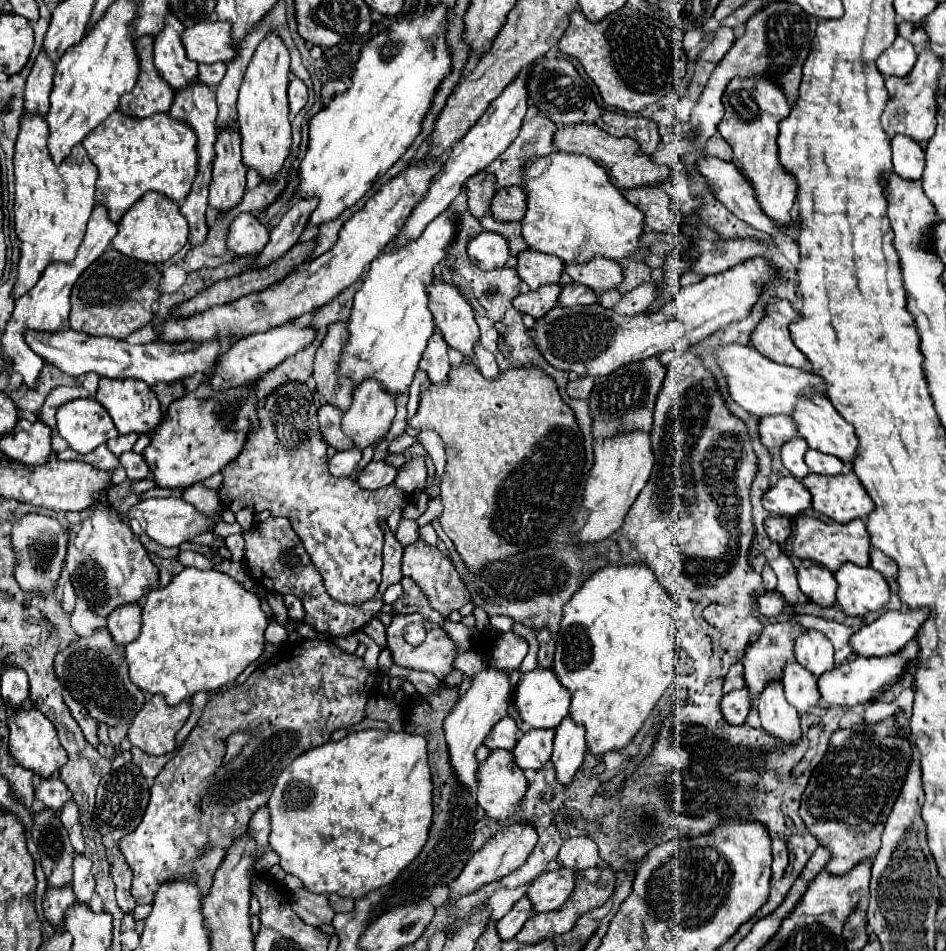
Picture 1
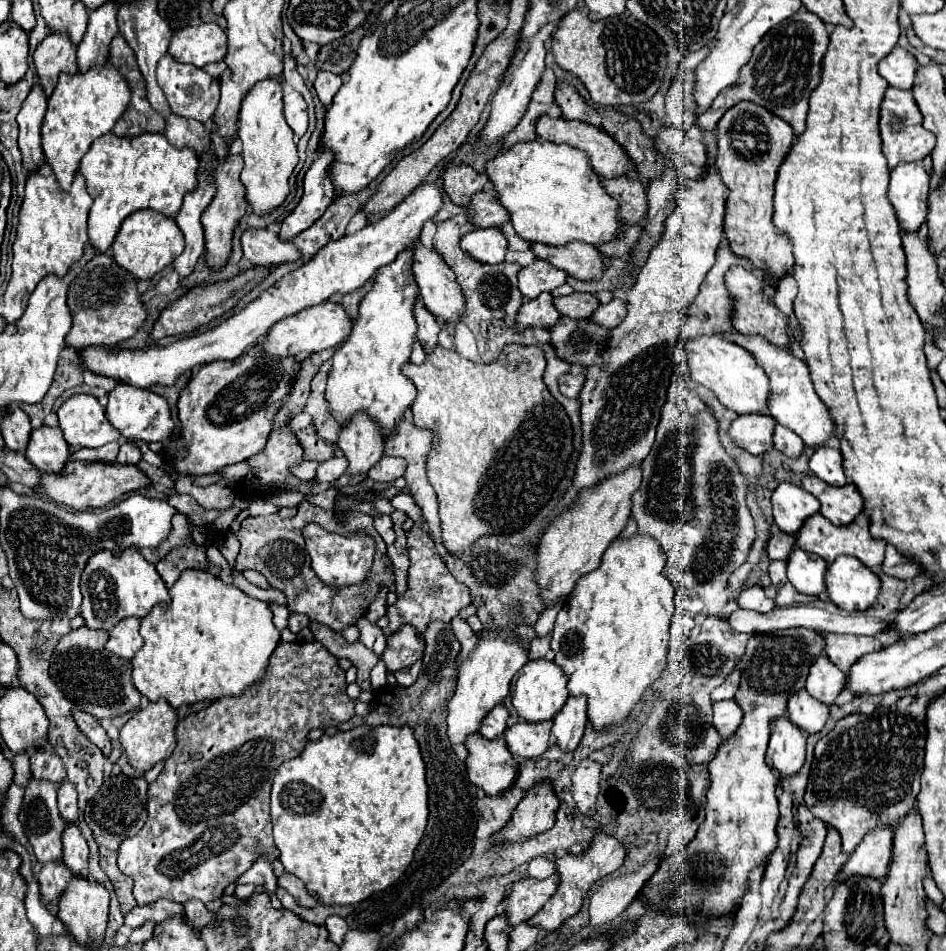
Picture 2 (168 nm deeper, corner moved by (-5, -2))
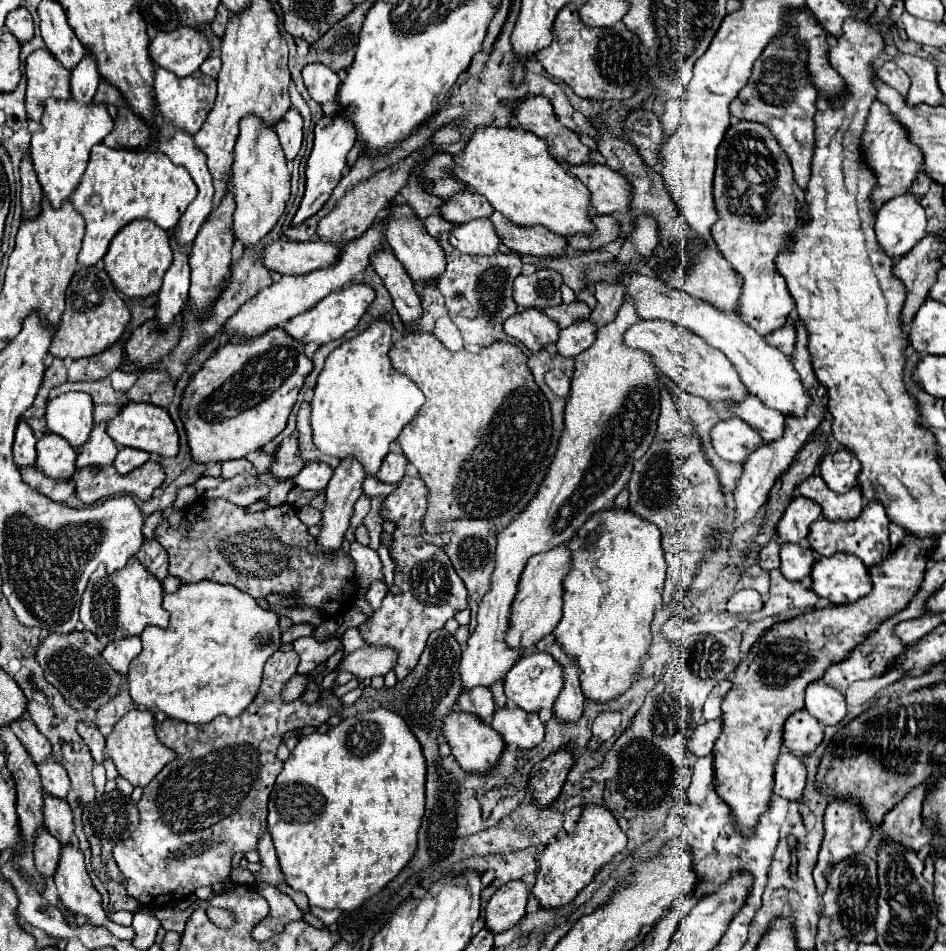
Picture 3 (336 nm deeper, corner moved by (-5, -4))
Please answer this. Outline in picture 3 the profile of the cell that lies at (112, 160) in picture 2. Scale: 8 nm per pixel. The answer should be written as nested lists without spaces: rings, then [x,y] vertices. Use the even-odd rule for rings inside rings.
[[[98,144],[92,148],[88,168],[70,198],[74,208],[78,208],[86,220],[86,234],[78,262],[94,266],[106,254],[114,234],[132,220],[148,218],[160,228],[172,230],[188,204],[196,198],[196,188],[186,168],[172,164],[172,160],[162,152],[122,150]]]

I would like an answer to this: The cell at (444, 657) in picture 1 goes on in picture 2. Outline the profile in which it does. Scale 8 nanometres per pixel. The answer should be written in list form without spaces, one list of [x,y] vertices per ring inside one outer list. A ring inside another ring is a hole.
[[[402,626],[398,632],[388,636],[386,650],[380,660],[386,664],[388,672],[396,672],[402,668],[410,668],[418,658],[422,658],[424,642],[416,636],[412,626]]]

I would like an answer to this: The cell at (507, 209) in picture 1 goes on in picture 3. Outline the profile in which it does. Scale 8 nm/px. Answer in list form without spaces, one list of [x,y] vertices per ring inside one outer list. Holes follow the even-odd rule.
[[[464,190],[454,194],[448,202],[444,202],[440,214],[450,220],[452,224],[466,224],[478,218],[490,218],[494,208],[488,204],[484,196],[478,196],[474,190]]]

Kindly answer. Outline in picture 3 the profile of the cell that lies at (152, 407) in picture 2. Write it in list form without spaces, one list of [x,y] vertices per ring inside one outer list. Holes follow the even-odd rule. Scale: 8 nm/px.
[[[126,402],[118,416],[108,422],[108,434],[118,446],[130,446],[140,448],[150,454],[160,456],[176,456],[178,454],[178,432],[168,416],[168,412],[156,404],[144,404],[144,402]]]

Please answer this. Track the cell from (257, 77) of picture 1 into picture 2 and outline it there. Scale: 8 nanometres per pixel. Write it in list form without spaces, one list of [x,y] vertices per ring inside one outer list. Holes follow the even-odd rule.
[[[272,80],[258,82],[242,100],[238,118],[238,138],[242,140],[244,168],[240,180],[246,188],[246,202],[252,206],[254,214],[274,212],[290,194],[288,178],[298,162],[294,134],[284,120],[282,86]]]

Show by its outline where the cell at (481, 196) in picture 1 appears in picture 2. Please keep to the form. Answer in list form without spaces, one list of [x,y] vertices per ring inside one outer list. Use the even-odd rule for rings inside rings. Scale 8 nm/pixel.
[[[446,164],[442,170],[444,192],[458,206],[466,206],[470,198],[484,188],[486,182],[488,182],[486,174],[478,174],[468,164],[460,164],[460,166]]]

